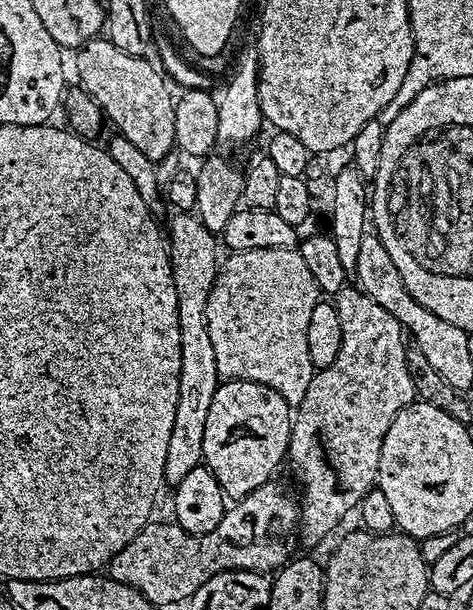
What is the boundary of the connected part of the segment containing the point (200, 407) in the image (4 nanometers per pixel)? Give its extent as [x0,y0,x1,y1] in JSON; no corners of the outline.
[163,213,221,485]

